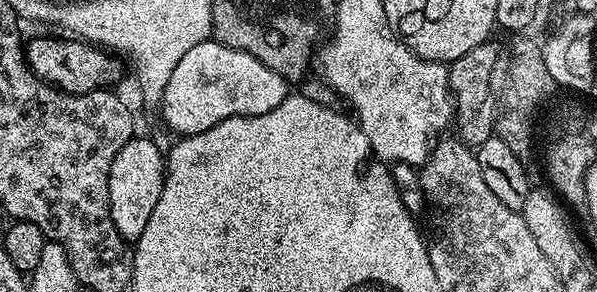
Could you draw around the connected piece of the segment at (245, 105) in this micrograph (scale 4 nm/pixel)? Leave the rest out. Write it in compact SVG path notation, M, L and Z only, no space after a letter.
M212 38L193 46L193 50L189 50L189 54L185 54L181 62L177 62L177 70L173 70L173 78L169 78L169 86L165 86L161 105L164 120L162 123L180 137L196 136L234 116L269 114L269 110L281 106L287 95L289 95L289 84L281 74L269 70L269 66L253 58L253 54L230 48Z

